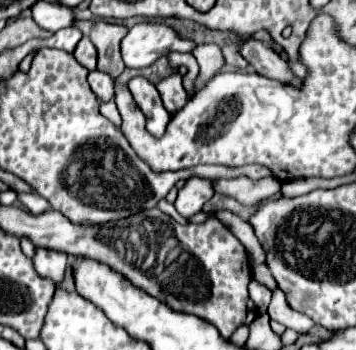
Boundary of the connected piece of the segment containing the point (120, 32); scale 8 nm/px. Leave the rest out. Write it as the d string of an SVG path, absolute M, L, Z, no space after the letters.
M77 21L75 27L81 29L83 37L89 37L95 43L99 51L99 71L111 75L113 79L119 77L119 73L123 71L119 45L129 29L125 25L105 21Z

